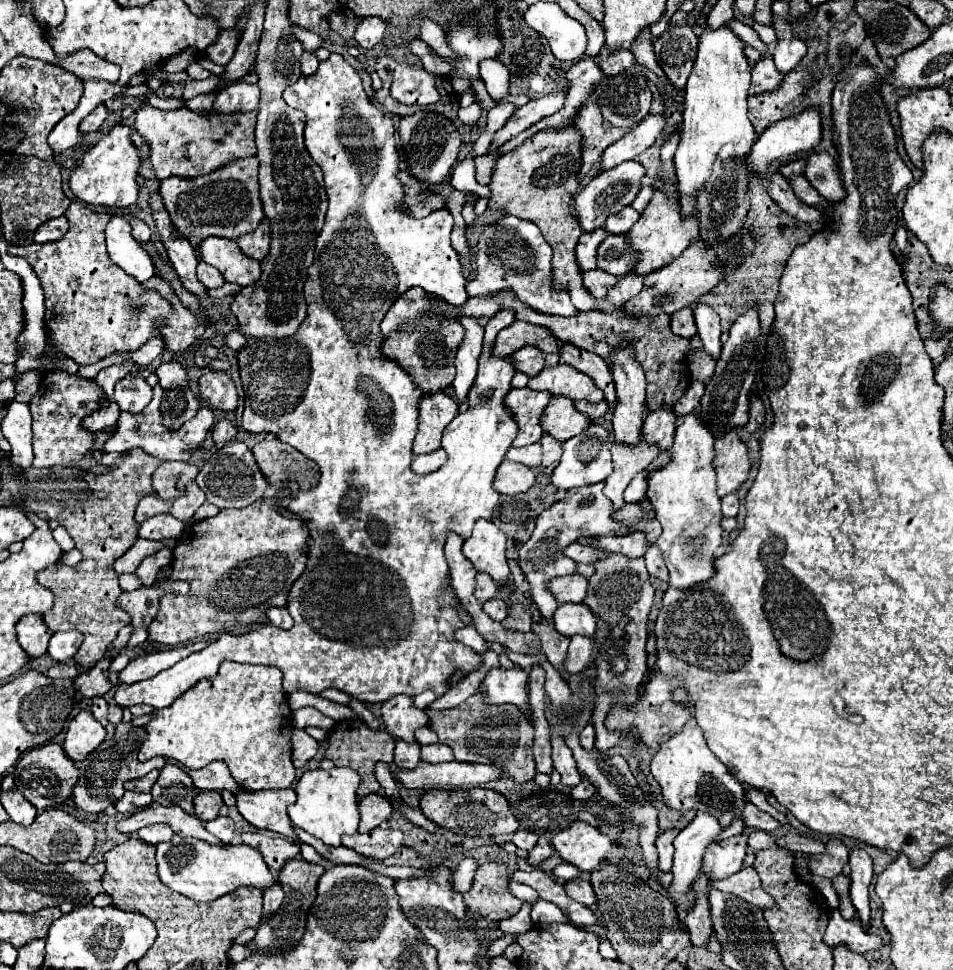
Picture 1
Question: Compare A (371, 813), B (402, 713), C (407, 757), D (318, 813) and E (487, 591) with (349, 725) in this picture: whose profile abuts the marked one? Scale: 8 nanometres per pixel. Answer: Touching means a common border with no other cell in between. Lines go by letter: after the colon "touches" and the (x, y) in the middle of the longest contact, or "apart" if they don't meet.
A: touches (367, 794)
B: touches (389, 733)
C: touches (393, 750)
D: touches (357, 772)
E: apart

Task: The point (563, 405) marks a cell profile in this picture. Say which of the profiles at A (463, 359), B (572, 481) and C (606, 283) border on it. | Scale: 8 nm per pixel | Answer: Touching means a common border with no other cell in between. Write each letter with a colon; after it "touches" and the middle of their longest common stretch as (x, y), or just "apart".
A: apart
B: touches (579, 433)
C: apart

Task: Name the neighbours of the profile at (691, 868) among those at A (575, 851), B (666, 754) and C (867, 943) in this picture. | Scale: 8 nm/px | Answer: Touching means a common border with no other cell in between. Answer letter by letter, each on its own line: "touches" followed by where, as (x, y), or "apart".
A: apart
B: touches (711, 814)
C: apart

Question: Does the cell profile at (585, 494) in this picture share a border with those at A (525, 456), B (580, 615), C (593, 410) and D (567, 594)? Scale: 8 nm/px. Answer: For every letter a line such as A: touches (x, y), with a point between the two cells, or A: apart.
A: apart
B: touches (554, 612)
C: apart
D: touches (551, 581)

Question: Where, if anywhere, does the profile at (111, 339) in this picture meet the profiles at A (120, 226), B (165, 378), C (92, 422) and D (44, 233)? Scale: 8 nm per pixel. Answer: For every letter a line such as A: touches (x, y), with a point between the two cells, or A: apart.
A: touches (115, 262)
B: apart
C: apart
D: touches (58, 238)

